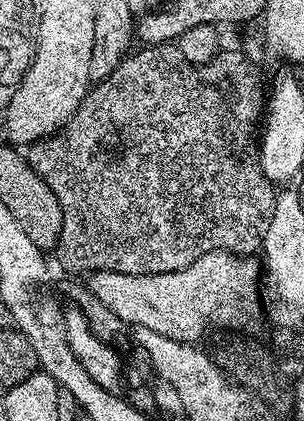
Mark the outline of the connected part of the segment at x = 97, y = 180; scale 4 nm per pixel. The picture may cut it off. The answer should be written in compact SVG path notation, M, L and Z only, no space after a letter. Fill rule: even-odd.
M163 44L161 46L143 45L142 50L135 49L133 53L122 59L122 63L110 73L110 77L106 78L100 83L91 85L89 92L86 94L86 99L80 104L80 108L76 108L76 112L68 120L68 132L59 130L58 133L50 135L48 138L41 138L38 142L31 142L28 149L25 151L27 160L32 164L32 168L40 176L40 180L44 180L44 184L48 184L48 188L52 188L52 192L56 196L56 200L60 200L60 208L62 209L62 227L60 228L60 240L56 247L56 255L58 254L58 262L66 270L71 270L74 274L82 274L81 276L89 275L95 270L107 270L108 272L124 272L125 274L163 274L164 272L176 272L180 268L188 268L188 264L192 264L196 260L200 260L200 256L204 256L213 250L228 250L232 254L244 254L247 256L254 256L261 251L262 242L266 238L268 232L268 224L272 224L272 216L276 208L276 190L267 178L262 175L262 167L258 164L258 155L260 153L260 134L180 134L180 130L174 130L174 124L178 126L182 122L182 114L186 112L186 74L188 72L197 72L198 64L190 62L184 56L184 52L180 52L180 48L176 44ZM78 118L82 118L82 122L88 122L86 132L90 134L70 134L70 130L84 130L84 128L76 128Z

